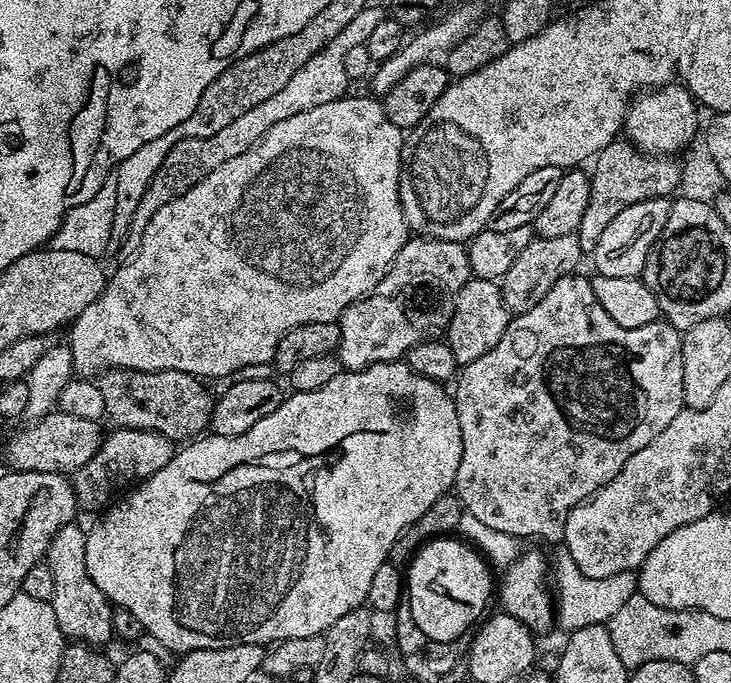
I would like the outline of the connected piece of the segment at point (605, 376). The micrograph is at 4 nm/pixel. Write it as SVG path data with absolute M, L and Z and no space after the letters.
M573 274L558 278L554 286L534 306L534 310L526 310L513 315L509 319L502 338L498 338L498 346L486 350L482 358L474 358L474 362L463 365L455 377L456 392L454 388L454 399L456 402L456 413L458 414L458 426L462 430L462 462L458 466L458 474L454 485L454 495L463 504L467 515L478 518L478 522L490 526L490 530L502 530L502 534L510 534L517 538L524 536L537 536L540 540L559 541L564 535L564 523L566 518L584 501L592 499L592 495L602 486L606 486L642 450L642 446L650 446L684 407L682 398L682 335L681 329L675 328L667 322L657 322L627 328L618 326L602 305L598 298L594 298L591 279L586 275Z

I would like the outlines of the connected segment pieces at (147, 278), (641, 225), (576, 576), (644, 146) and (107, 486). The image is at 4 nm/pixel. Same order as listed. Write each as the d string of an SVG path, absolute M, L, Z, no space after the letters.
M345 94L339 100L314 106L278 122L245 153L238 154L236 158L210 171L198 183L190 186L186 194L174 198L174 202L166 202L166 206L162 206L162 210L158 210L158 214L146 222L142 246L138 246L136 253L119 265L121 268L113 276L111 273L107 277L100 298L90 302L90 306L86 306L86 310L82 310L82 314L78 314L78 318L70 325L72 366L77 377L92 378L108 369L130 372L178 370L197 378L232 378L244 368L253 368L259 364L271 365L276 359L278 342L292 328L306 326L310 322L337 322L352 303L375 290L410 238L410 229L402 214L400 201L400 166L406 136L401 128L390 122L390 118L386 118L383 103L379 99L371 95L352 95Z
M659 196L653 200L643 200L634 206L628 206L602 230L602 238L598 238L598 246L590 254L595 271L606 278L637 278L643 273L648 255L660 241L664 233L666 218L670 218L673 201Z
M557 548L557 552L550 556L550 576L554 581L554 620L564 627L565 633L577 632L579 628L595 624L607 625L608 620L638 592L636 572L619 572L610 578L586 578L586 574L578 570L574 558L570 558L567 548Z
M664 85L639 95L630 105L623 131L629 143L651 156L674 156L684 149L698 130L696 101L683 85Z
M137 428L112 430L109 436L107 433L101 439L98 454L94 454L94 458L90 458L86 466L71 473L70 483L76 495L77 505L88 512L99 513L107 509L117 494L123 493L129 486L141 480L148 480L154 474L158 474L158 470L162 470L162 466L166 466L166 462L170 462L173 455L173 441L166 439L162 434Z

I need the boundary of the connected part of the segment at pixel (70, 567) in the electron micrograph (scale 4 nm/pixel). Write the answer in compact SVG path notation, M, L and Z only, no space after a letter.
M73 522L71 524L63 524L61 528L58 530L58 534L55 538L50 542L50 546L48 547L48 554L46 557L46 563L48 569L50 570L50 574L54 574L54 598L52 599L51 605L54 610L54 614L58 618L58 626L62 630L62 634L69 641L79 642L81 644L87 644L89 646L104 646L100 644L104 644L109 639L110 641L113 639L114 633L112 631L112 609L113 605L108 603L108 599L106 598L106 594L102 594L102 590L98 590L98 586L94 586L94 582L90 578L90 574L86 574L86 538L88 537L87 531L82 527L79 528L79 523Z

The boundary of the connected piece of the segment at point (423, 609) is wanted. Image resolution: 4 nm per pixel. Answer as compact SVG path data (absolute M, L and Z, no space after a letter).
M437 538L420 545L406 568L406 603L410 606L410 614L414 614L414 622L418 622L418 630L422 630L425 641L450 642L465 635L485 615L484 607L487 606L488 599L491 596L493 599L494 596L494 576L492 580L487 567L489 565L485 557L473 545L460 538Z

